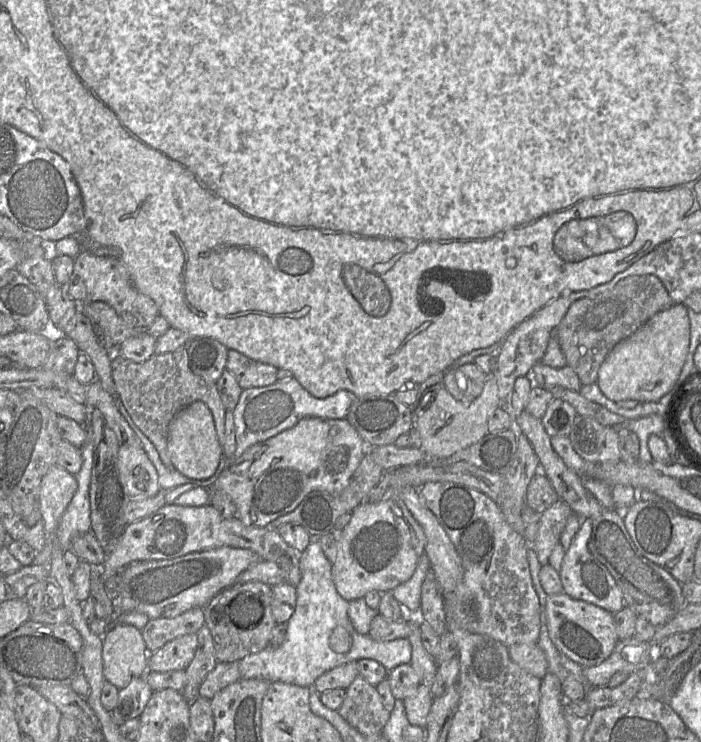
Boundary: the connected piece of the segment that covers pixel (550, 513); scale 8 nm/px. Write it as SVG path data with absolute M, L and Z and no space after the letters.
M558 499L540 515L538 532L531 546L542 566L548 564L552 551L560 543L561 534L572 512L566 502Z

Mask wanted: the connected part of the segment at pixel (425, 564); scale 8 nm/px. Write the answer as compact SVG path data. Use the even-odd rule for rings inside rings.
M424 553L419 559L411 578L391 591L394 598L405 611L412 612L415 615L419 613L421 606L421 588L429 569L429 559L426 553Z

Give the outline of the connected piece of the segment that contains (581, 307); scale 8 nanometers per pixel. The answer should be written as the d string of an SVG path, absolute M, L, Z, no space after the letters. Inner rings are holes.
M654 275L630 276L593 299L575 301L554 330L560 348L582 386L596 383L598 371L610 351L630 337L658 312L675 305Z

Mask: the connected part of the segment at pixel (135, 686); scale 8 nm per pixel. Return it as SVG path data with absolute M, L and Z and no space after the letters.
M144 676L132 679L126 687L119 690L117 705L110 711L112 721L120 726L127 720L138 718L143 712L153 692L154 691L148 685Z

